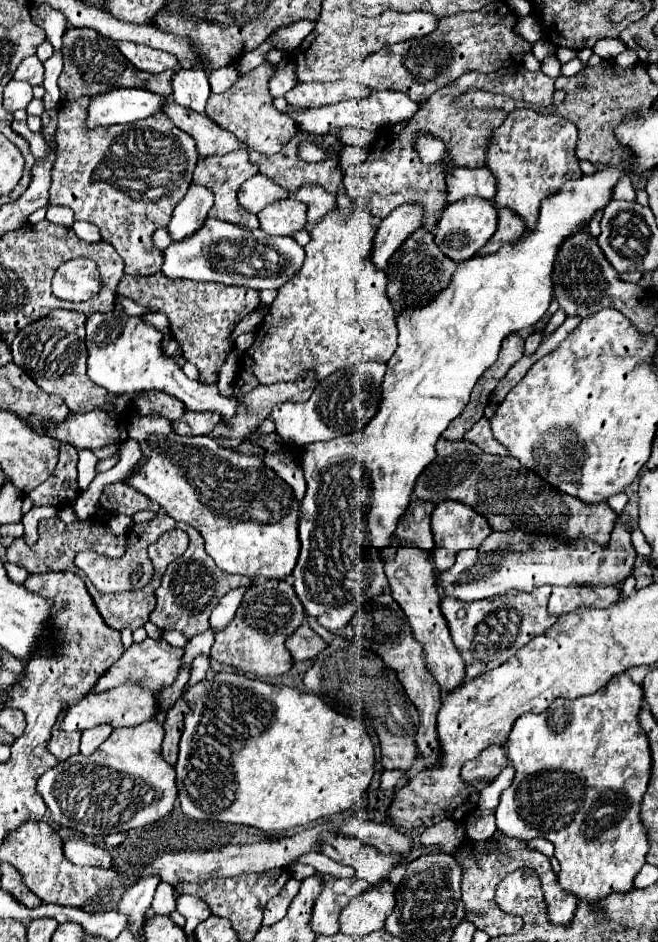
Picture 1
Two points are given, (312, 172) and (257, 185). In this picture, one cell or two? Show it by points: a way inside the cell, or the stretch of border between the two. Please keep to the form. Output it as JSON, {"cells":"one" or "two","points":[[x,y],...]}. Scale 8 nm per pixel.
{"cells":"two","points":[[259,172],[272,179],[277,185],[280,185],[286,192],[290,193],[290,196]]}

